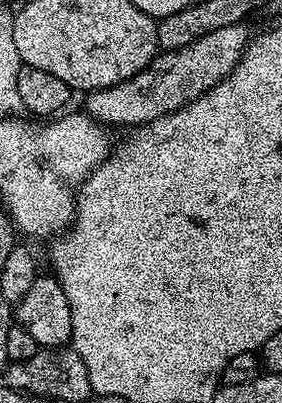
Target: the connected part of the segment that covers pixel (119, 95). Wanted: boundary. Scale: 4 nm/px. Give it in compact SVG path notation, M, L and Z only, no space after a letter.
M241 22L228 24L228 28L216 28L216 32L208 32L208 36L200 36L200 40L184 48L163 50L155 54L152 61L136 76L120 84L112 84L112 88L89 91L85 95L85 113L107 128L133 128L184 108L233 72L252 41L248 27Z

